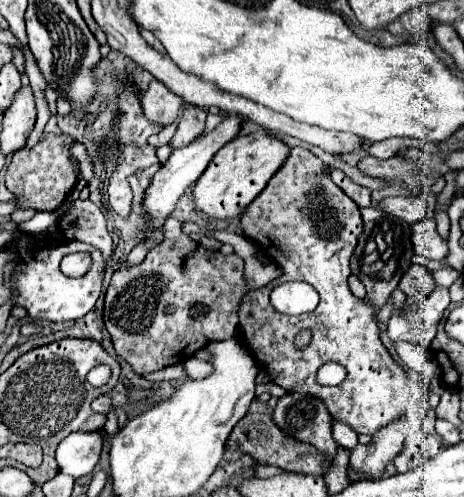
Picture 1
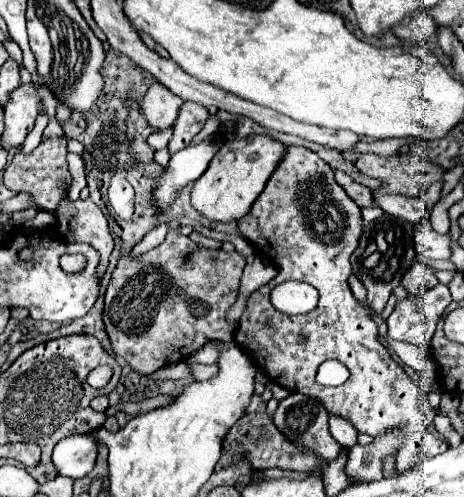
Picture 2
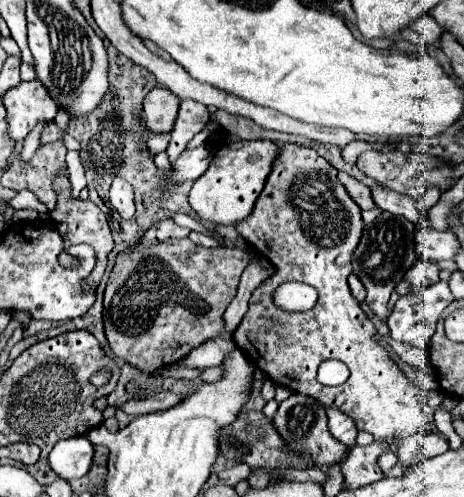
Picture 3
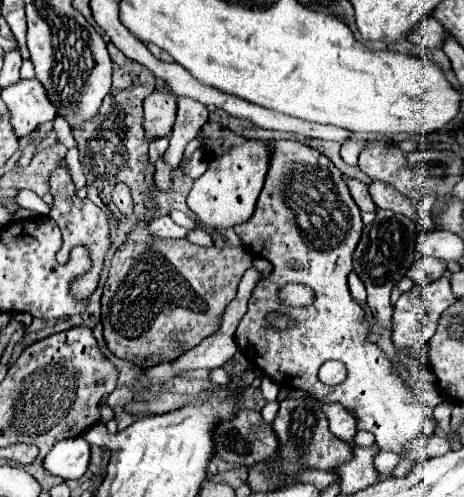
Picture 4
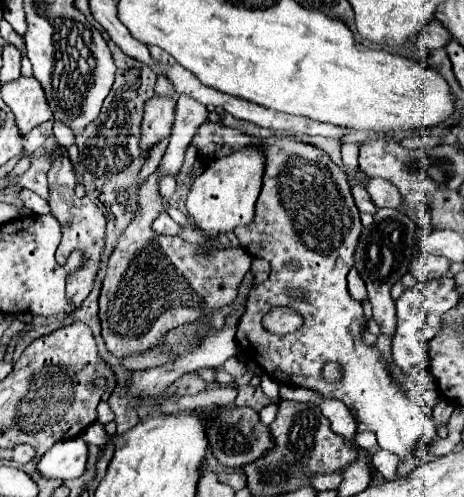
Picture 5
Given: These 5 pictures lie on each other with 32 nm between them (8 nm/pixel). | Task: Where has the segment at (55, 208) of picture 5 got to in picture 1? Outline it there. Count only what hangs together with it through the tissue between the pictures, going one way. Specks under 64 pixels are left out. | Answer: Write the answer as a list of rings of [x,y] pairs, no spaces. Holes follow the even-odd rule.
[[[76,200],[74,208],[64,212],[58,228],[66,240],[80,240],[96,246],[104,260],[112,256],[112,238],[106,230],[106,218],[90,200]]]

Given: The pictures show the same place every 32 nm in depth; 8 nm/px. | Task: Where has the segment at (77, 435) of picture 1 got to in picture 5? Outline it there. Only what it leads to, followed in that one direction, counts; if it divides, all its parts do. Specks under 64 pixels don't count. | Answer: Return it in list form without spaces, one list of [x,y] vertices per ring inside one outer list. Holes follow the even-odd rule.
[[[78,436],[72,440],[56,442],[40,460],[38,468],[44,478],[58,478],[58,480],[70,480],[80,478],[86,470],[88,460],[88,446]]]

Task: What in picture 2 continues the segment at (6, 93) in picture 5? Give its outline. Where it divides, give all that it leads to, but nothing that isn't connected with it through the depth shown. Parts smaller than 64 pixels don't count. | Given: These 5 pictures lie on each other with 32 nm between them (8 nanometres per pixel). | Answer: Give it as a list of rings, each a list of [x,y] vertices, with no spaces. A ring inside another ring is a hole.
[[[22,84],[16,92],[12,92],[12,100],[8,100],[8,108],[4,108],[4,150],[12,150],[22,146],[28,132],[34,128],[38,108],[44,104],[50,116],[56,114],[56,96],[50,88],[36,88],[34,84]]]

